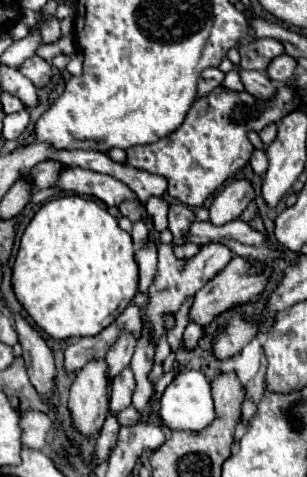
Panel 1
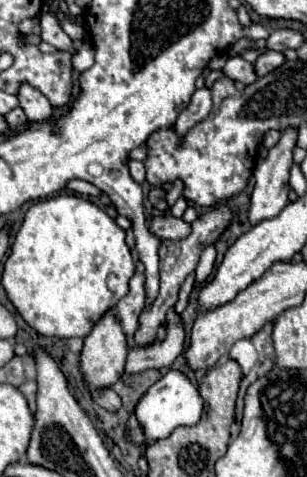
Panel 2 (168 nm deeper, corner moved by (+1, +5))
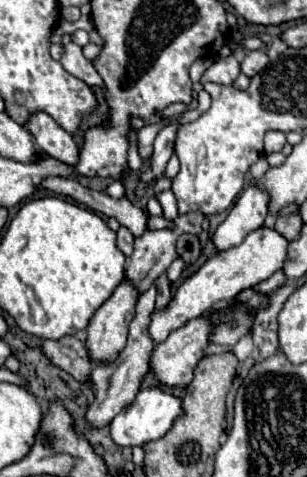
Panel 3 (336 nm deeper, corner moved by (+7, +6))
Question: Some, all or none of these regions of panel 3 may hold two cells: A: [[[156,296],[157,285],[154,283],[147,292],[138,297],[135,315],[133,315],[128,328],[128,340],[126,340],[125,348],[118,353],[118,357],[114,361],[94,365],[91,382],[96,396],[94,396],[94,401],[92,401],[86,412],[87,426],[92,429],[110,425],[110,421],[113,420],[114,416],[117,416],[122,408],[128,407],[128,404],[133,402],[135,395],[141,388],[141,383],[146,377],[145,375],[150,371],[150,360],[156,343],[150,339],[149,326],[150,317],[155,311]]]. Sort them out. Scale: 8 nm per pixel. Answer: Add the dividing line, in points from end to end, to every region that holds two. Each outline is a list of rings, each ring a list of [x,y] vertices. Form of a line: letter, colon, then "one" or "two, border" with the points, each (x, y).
A: one

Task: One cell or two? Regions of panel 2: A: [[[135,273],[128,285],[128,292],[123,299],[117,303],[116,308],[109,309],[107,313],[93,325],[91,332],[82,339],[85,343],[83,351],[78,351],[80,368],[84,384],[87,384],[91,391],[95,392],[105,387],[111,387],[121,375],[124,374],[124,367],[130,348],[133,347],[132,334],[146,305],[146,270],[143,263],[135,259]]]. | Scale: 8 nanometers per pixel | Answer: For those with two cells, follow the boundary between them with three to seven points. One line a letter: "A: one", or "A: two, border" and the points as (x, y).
A: two, border (116, 308), (117, 319), (126, 335), (126, 343), (130, 347)

